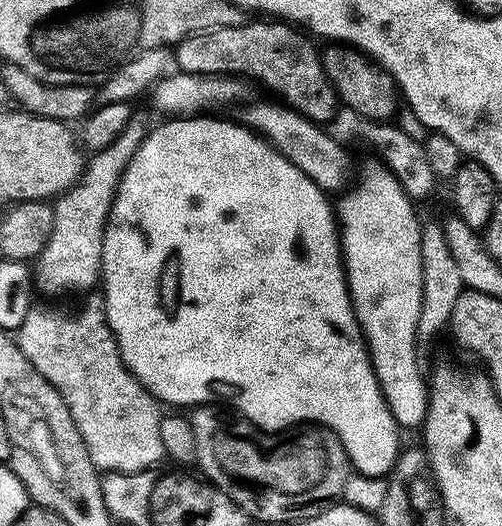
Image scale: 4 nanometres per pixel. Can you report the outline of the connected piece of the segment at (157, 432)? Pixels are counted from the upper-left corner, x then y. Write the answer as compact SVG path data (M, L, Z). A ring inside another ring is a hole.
M91 296L87 303L76 314L66 314L63 310L50 310L47 306L32 305L17 331L17 341L21 352L53 384L53 388L61 394L61 400L69 408L81 436L85 440L85 448L93 460L95 469L100 472L141 472L152 469L153 463L164 461L161 444L161 403L154 398L128 370L119 355L119 345L115 333L107 323L107 311L102 297Z

